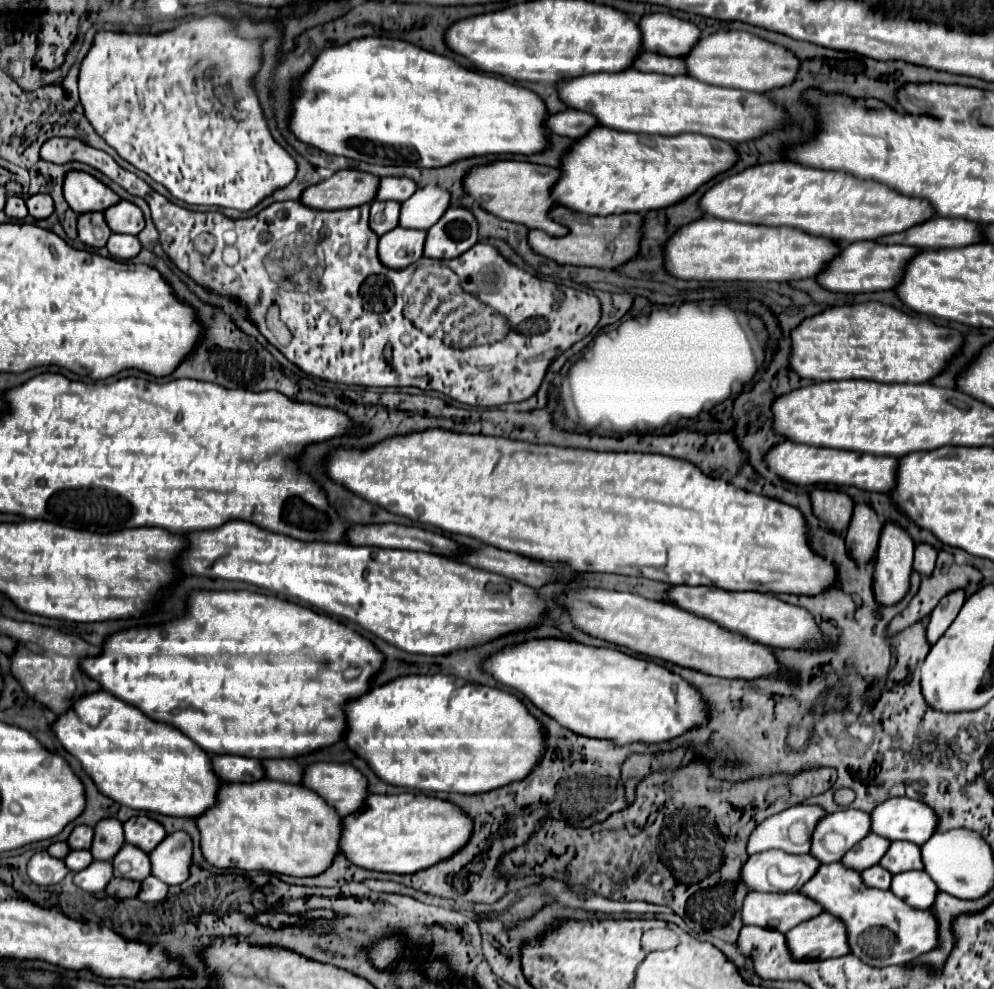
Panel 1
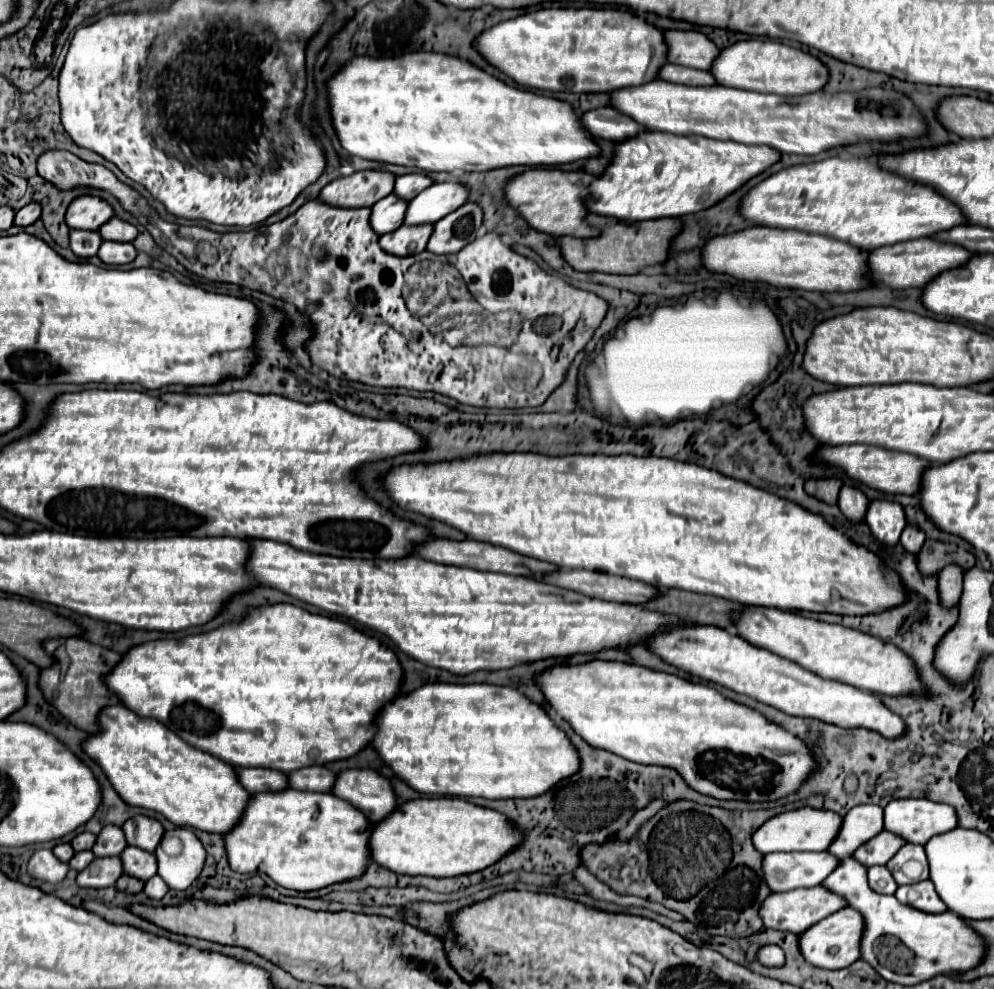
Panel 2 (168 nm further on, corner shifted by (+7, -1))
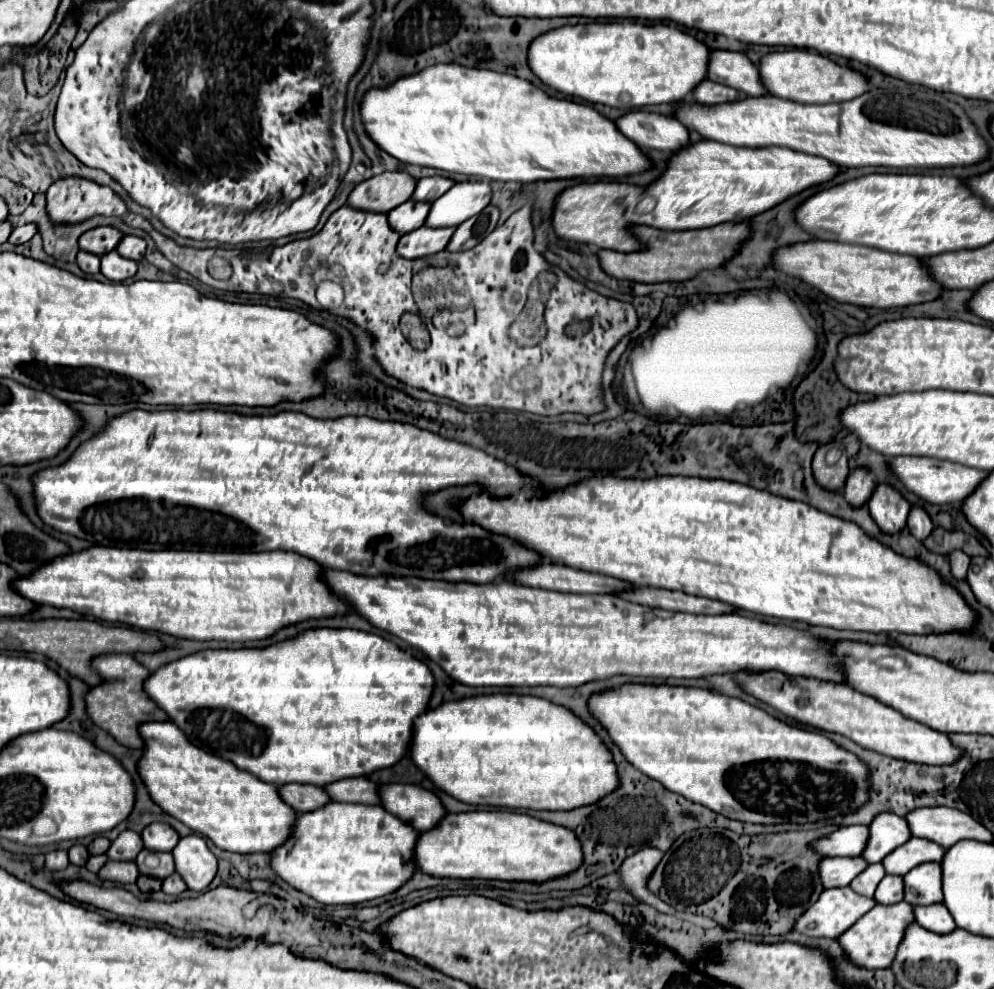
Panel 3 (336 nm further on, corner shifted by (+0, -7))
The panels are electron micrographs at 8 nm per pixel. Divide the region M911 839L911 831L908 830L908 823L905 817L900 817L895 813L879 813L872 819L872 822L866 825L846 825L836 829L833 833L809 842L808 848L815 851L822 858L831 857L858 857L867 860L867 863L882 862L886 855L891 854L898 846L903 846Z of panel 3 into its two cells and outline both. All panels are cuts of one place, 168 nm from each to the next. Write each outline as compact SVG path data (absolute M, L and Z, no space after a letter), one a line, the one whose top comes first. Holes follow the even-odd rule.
M879 813L867 827L869 829L867 847L863 849L861 858L867 860L868 864L882 862L896 847L903 846L911 839L911 831L908 830L905 817L895 813Z
M846 825L836 829L833 833L809 842L808 848L815 851L822 858L858 857L867 847L869 829L866 825Z

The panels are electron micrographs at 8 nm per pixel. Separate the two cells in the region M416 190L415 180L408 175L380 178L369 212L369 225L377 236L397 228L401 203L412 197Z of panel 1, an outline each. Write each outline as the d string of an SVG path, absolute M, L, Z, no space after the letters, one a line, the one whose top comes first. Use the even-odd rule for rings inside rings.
M382 177L377 185L373 201L402 203L414 195L417 190L415 180L404 177Z
M371 202L371 211L369 212L369 225L377 236L383 236L386 232L397 228L399 225L399 215L401 203L389 202Z

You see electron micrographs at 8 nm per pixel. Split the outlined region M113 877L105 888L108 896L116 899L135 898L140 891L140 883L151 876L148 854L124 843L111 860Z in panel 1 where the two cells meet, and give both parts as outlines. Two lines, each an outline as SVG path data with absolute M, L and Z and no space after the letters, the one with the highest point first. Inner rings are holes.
M124 843L112 858L111 864L113 877L115 878L142 882L148 876L151 876L151 864L148 854L137 848L137 846L132 846L132 844Z
M112 877L105 888L105 892L108 896L116 899L135 898L140 891L140 883L135 882L135 880Z

